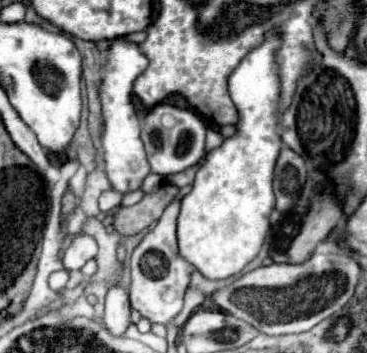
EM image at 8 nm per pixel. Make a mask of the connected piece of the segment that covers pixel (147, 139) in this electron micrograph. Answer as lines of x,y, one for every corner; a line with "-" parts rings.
163,103
155,105
147,113
141,129
141,139
145,143
151,171
157,175
171,175
197,165
205,157
205,133
207,127
203,119
193,111
179,109
173,105
163,105

